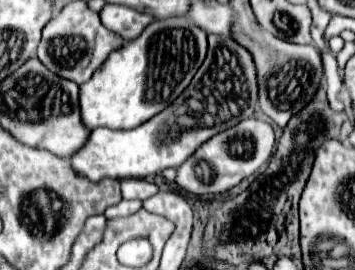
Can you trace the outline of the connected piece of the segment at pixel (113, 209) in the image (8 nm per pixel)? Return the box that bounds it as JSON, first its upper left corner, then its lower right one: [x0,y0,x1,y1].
[105,200,141,218]

